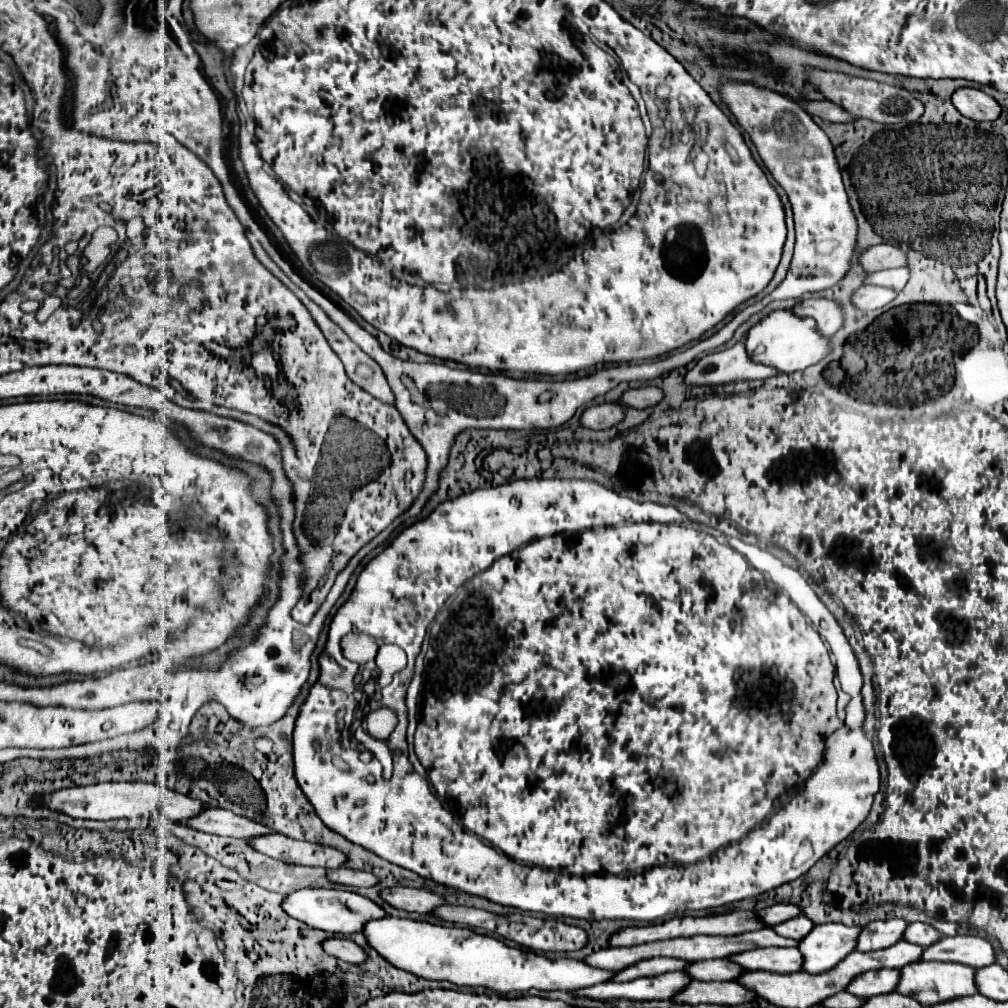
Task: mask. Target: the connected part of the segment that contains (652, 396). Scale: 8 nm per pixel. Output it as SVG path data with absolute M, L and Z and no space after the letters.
M648 386L648 388L632 388L620 396L620 404L628 408L650 408L662 400L662 390Z

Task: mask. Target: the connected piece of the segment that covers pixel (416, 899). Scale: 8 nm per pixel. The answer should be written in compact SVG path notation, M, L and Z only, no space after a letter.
M404 886L384 888L380 892L380 898L394 908L406 912L420 912L420 914L430 914L436 906L446 904L446 900L434 892L420 890L420 888L404 888Z

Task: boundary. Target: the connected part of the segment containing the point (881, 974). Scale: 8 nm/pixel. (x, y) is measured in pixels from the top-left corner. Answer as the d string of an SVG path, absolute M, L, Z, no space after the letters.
M872 970L856 976L852 984L848 984L846 992L858 996L858 998L870 998L878 994L888 994L898 984L898 970Z

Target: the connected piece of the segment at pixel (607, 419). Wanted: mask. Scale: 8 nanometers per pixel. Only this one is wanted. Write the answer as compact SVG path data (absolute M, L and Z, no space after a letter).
M618 402L600 404L600 406L590 406L582 412L580 426L590 430L604 430L604 428L612 428L622 418L624 418L624 408Z

